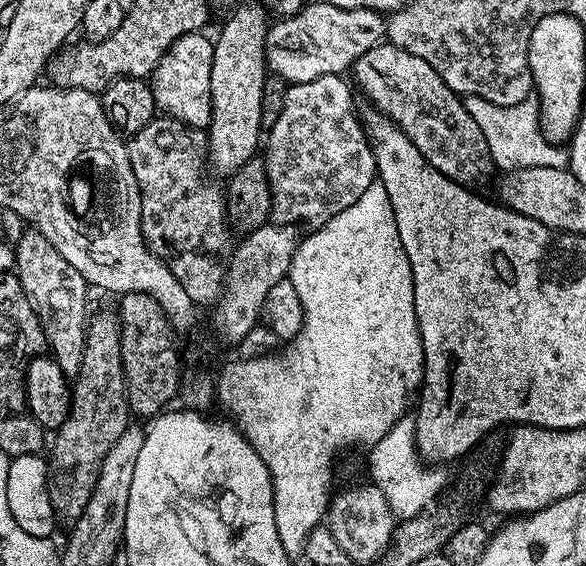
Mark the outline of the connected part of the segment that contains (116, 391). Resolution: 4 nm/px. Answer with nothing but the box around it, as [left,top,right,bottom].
[48,313,132,523]

